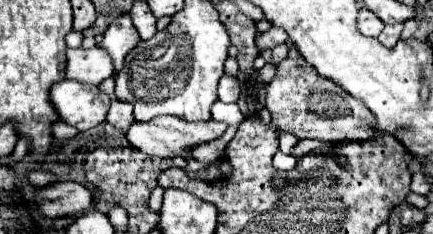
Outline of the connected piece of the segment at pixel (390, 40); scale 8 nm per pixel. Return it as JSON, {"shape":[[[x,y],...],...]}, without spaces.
{"shape":[[[402,24],[386,26],[386,28],[380,32],[378,40],[380,40],[386,48],[394,48],[394,46],[398,44],[398,40],[400,40],[400,32],[402,32]]]}

